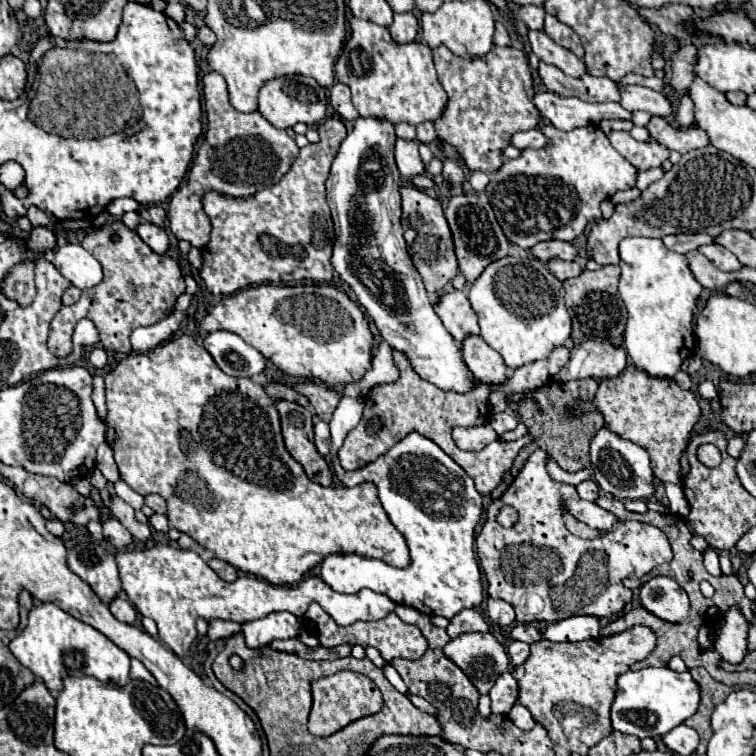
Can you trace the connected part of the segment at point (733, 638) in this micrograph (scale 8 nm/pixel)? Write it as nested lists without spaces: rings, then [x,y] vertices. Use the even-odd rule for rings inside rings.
[[[731,607],[718,622],[715,633],[715,649],[729,663],[741,663],[746,655],[747,621],[739,607]],[[744,632],[744,633],[735,633]],[[746,640],[746,644],[745,644]]]

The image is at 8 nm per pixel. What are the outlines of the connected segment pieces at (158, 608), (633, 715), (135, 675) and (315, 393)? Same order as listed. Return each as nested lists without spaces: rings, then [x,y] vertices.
[[[155,545],[151,549],[145,551],[125,551],[125,553],[117,553],[115,555],[117,565],[119,565],[119,577],[123,583],[123,591],[127,593],[129,601],[135,605],[135,609],[143,611],[143,617],[151,617],[157,623],[159,629],[159,639],[161,643],[165,643],[175,655],[179,655],[181,659],[187,655],[187,651],[191,649],[193,641],[197,639],[197,629],[195,629],[195,619],[197,617],[205,617],[207,622],[213,618],[232,620],[243,624],[247,621],[255,621],[255,619],[263,619],[273,611],[289,611],[297,617],[303,617],[307,607],[317,601],[339,625],[351,625],[355,621],[377,621],[387,617],[387,613],[393,613],[395,603],[389,597],[383,597],[381,593],[375,593],[371,589],[361,589],[355,595],[343,595],[333,591],[329,585],[325,585],[321,581],[321,577],[307,577],[305,581],[301,581],[297,587],[277,587],[271,585],[259,577],[239,577],[233,583],[223,581],[195,551],[183,551],[183,549],[173,549],[169,545]]]
[[[645,667],[641,671],[627,671],[617,679],[617,695],[611,707],[613,729],[643,737],[661,737],[685,719],[697,713],[701,695],[699,685],[693,681],[689,671],[677,673],[669,667]]]
[[[131,659],[131,679],[143,679],[143,681],[151,681],[153,685],[157,683],[155,677],[145,669],[143,663],[139,663],[137,659]]]
[[[299,383],[293,385],[301,395],[305,395],[309,399],[309,403],[313,405],[313,409],[317,411],[317,415],[326,423],[329,423],[332,414],[340,402],[340,396],[337,392],[331,391],[325,385],[315,385],[315,383]]]

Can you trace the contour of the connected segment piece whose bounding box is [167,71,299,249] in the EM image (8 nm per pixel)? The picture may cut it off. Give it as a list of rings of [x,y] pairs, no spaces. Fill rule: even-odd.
[[[217,71],[203,77],[203,97],[207,111],[207,133],[201,143],[193,167],[181,187],[173,193],[167,209],[171,233],[177,239],[189,241],[203,249],[211,237],[211,221],[201,207],[201,197],[207,191],[223,191],[233,197],[253,195],[269,185],[275,185],[293,165],[299,147],[285,129],[273,127],[259,111],[239,113],[227,99],[225,79]]]

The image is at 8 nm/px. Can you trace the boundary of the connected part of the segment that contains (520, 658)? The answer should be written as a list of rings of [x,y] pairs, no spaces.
[[[511,643],[509,649],[507,649],[507,653],[511,657],[511,665],[513,667],[519,667],[529,657],[529,645],[527,643]]]

